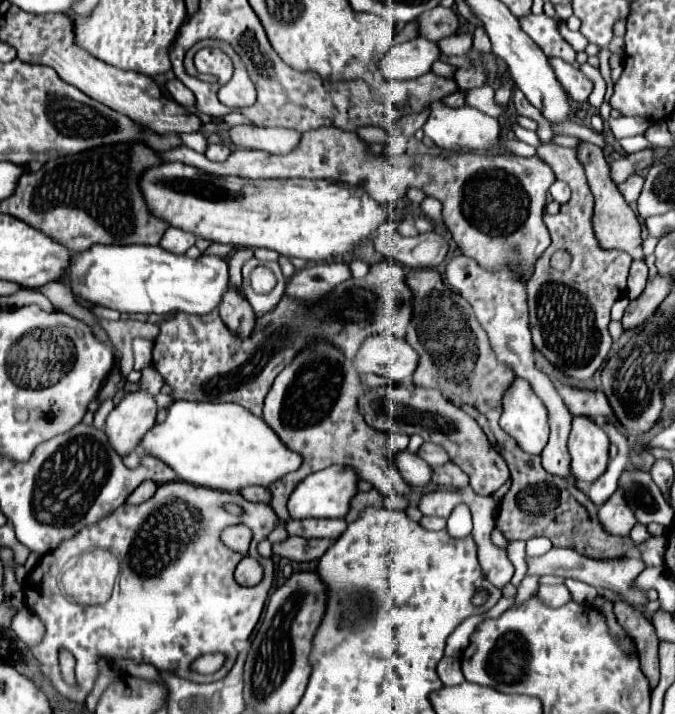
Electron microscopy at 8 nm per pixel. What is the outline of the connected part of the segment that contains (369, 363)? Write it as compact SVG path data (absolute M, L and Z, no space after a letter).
M375 333L375 337L363 341L353 361L359 373L383 375L399 383L411 379L419 355L405 339L391 337L391 333Z

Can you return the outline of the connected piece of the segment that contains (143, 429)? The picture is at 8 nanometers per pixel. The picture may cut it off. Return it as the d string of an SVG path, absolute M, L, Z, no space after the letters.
M141 389L125 395L109 413L105 423L105 433L111 441L111 447L121 453L121 457L135 451L143 435L155 425L155 415L157 405L153 395Z

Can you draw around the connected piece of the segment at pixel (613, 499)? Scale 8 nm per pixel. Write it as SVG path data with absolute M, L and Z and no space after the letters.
M615 491L601 507L599 507L599 521L603 529L611 535L629 537L629 531L633 529L635 515L631 509L627 509L627 503L623 499L623 491Z

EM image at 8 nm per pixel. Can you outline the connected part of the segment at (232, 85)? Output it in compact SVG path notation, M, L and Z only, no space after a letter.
M231 55L231 61L233 61L233 77L227 85L219 89L219 101L233 109L249 107L255 103L255 85L249 81L249 75L239 55Z

